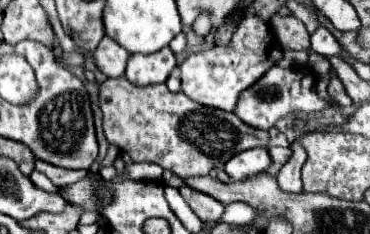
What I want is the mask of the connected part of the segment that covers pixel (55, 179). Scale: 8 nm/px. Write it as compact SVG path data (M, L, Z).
M36 161L36 169L42 171L56 187L64 187L64 185L72 185L76 181L80 181L88 171L86 169L60 169L56 165L48 165L44 161Z

